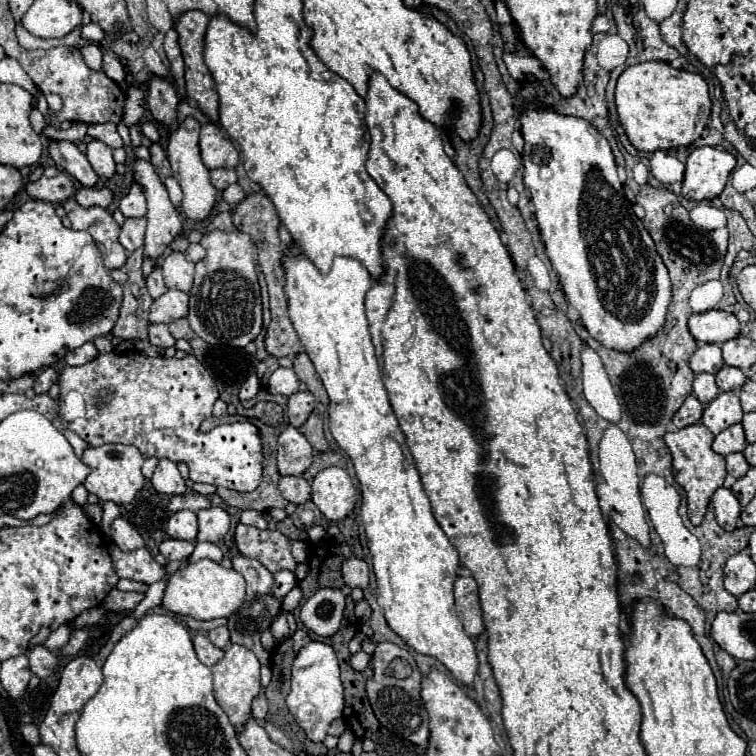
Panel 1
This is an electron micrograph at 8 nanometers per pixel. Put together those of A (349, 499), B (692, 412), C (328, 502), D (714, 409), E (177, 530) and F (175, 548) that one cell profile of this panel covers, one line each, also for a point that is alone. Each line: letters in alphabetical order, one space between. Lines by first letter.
A C
B
D
E
F

